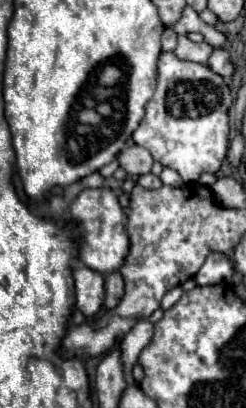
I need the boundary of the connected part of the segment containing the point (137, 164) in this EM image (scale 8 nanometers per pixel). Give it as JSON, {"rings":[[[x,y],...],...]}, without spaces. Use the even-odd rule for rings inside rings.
{"rings":[[[130,145],[120,153],[120,167],[128,173],[128,175],[146,175],[150,173],[154,165],[154,159],[150,155],[150,151],[146,151],[144,147],[138,145]]]}

